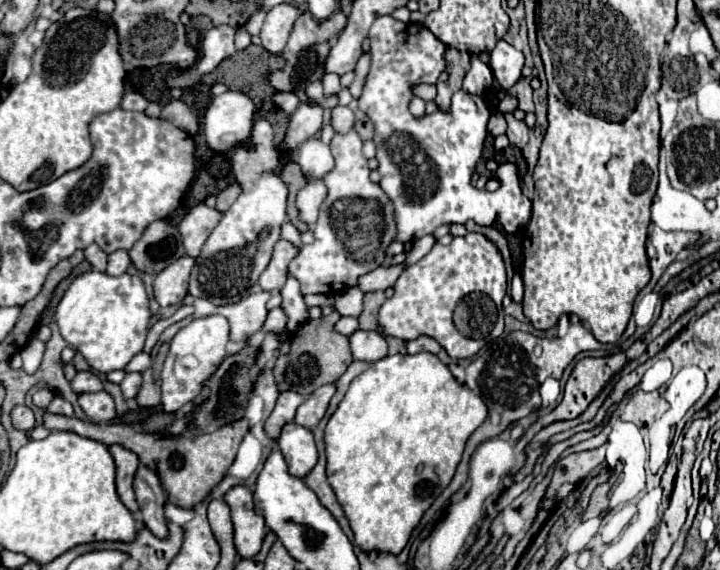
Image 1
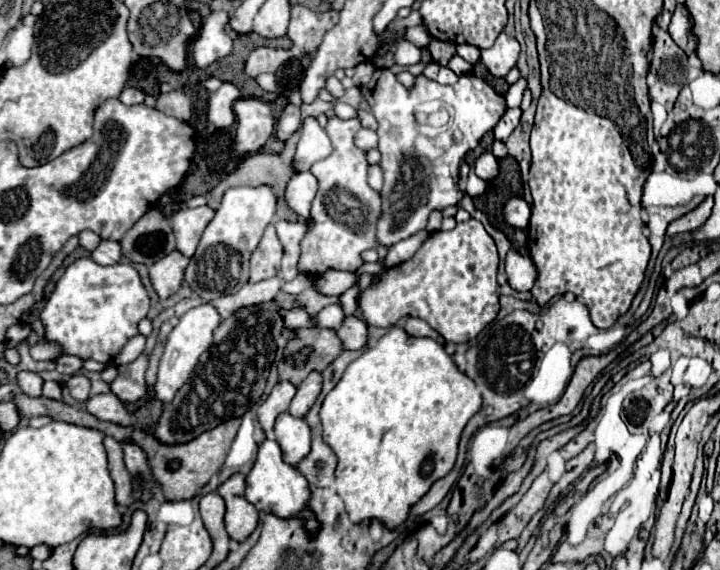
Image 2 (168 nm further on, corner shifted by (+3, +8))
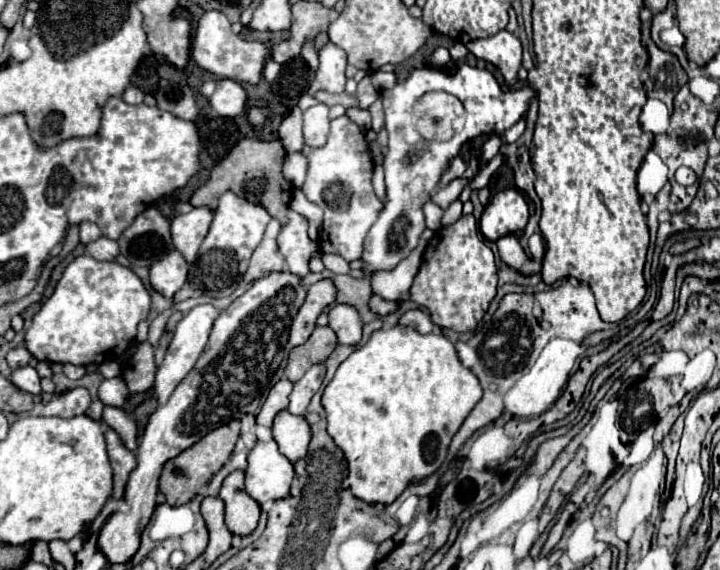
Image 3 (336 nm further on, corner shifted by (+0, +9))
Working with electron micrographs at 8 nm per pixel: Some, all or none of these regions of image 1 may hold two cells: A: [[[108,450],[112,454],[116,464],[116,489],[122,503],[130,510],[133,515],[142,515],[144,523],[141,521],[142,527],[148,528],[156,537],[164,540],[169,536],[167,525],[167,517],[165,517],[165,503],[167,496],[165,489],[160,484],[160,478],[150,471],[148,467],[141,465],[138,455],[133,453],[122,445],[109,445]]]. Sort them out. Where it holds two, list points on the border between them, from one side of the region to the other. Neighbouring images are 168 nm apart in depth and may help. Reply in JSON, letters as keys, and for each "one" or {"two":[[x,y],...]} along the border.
{"A":{"two":[[140,463],[137,466],[132,484],[139,512]]}}

